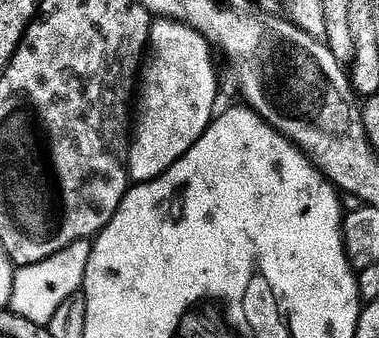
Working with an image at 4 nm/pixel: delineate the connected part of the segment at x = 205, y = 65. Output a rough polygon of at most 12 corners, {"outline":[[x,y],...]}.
{"outline":[[196,31],[166,32],[140,80],[130,178],[165,175],[216,115],[218,72]]}

